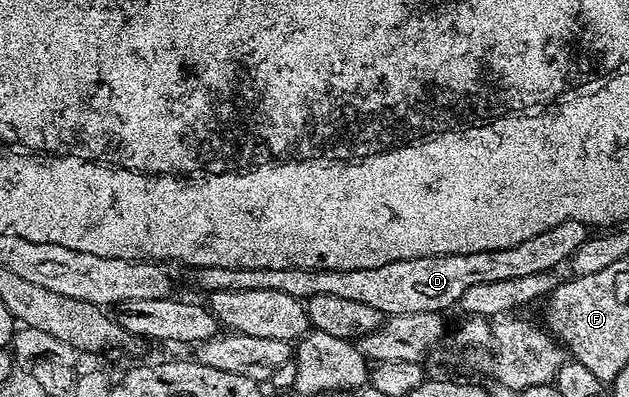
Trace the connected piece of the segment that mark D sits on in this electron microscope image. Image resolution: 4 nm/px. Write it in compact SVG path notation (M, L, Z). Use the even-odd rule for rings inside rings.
M563 221L562 223L558 223L554 227L550 227L546 231L542 231L542 235L534 235L534 239L522 239L522 243L518 243L514 247L502 247L501 249L495 249L494 251L474 251L473 253L439 253L436 257L411 257L410 259L402 259L401 261L395 261L394 263L382 263L382 267L362 267L361 269L307 269L306 267L199 267L195 270L196 273L196 285L200 289L205 289L208 295L213 293L217 293L218 291L282 291L282 295L294 295L294 299L298 299L299 301L307 303L310 299L314 299L314 295L335 295L340 297L341 299L351 299L354 303L366 303L369 307L374 307L374 311L378 311L379 313L385 314L388 317L401 317L402 315L414 315L415 313L438 313L443 314L445 312L444 309L448 309L451 305L455 306L462 299L462 295L466 295L466 291L470 291L470 287L475 287L478 283L499 283L501 279L522 279L526 275L538 275L539 273L551 273L553 271L559 270L559 265L562 266L569 260L569 258L575 255L575 252L578 251L578 247L582 245L582 243L587 240L590 236L589 226L582 224L581 221Z

